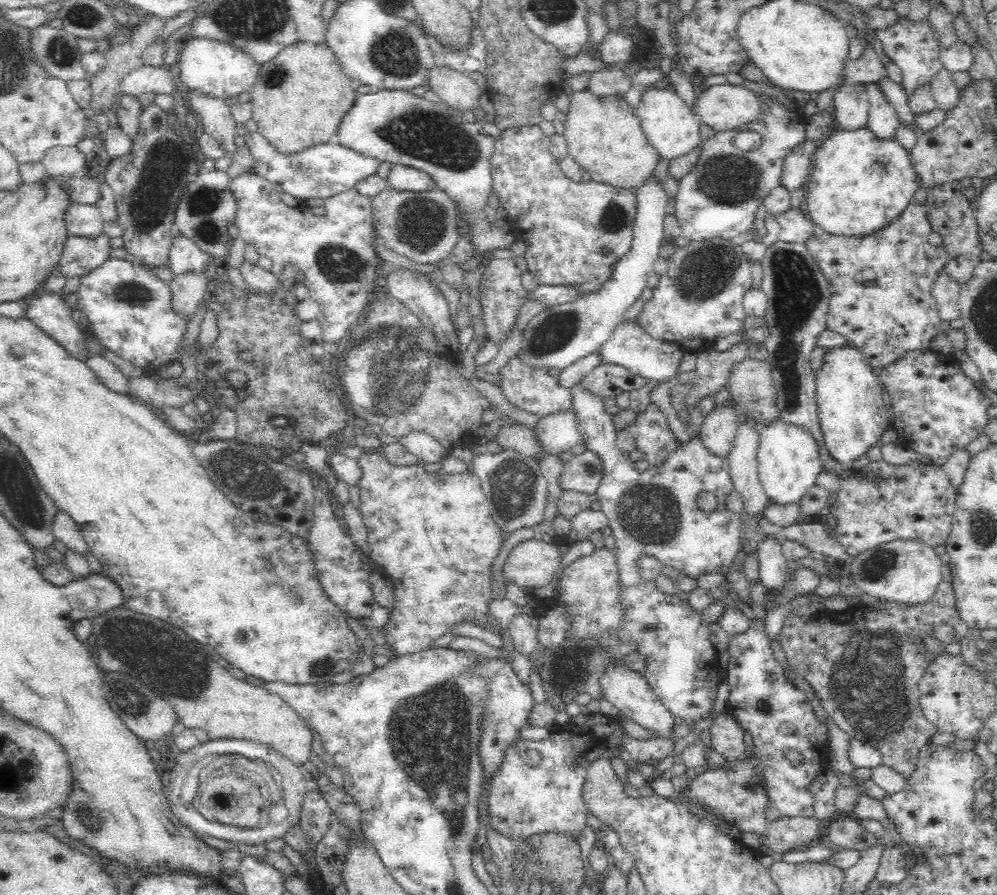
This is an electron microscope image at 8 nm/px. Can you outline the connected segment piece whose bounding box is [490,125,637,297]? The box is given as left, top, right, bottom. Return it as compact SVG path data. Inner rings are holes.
M520 126L504 129L495 138L494 154L490 158L492 192L498 196L507 214L507 226L515 240L526 244L524 260L528 272L540 285L573 286L579 296L600 292L604 284L613 278L613 272L621 258L628 256L633 242L633 228L637 215L636 194L616 191L612 186L586 182L578 184L566 179L559 162L549 150L549 137L539 126Z

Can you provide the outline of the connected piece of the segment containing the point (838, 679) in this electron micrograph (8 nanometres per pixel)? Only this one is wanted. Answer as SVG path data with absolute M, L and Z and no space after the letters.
M942 581L938 584L936 594L932 595L930 600L927 600L920 605L888 605L888 603L882 603L881 600L878 600L881 604L880 608L872 608L861 604L842 612L831 612L830 614L828 614L826 610L815 612L810 616L793 616L792 614L788 614L784 620L784 626L782 626L782 630L780 630L779 644L782 646L782 650L786 655L786 660L788 661L790 669L793 673L800 675L808 681L808 683L810 683L810 687L814 689L814 693L816 693L820 704L823 706L824 710L826 710L828 716L832 718L834 723L846 732L850 738L855 738L874 747L874 749L880 753L880 757L882 757L882 765L894 769L896 772L904 775L904 778L906 778L912 772L912 769L916 767L916 762L918 762L918 754L920 754L920 748L923 748L926 744L928 744L932 736L936 736L936 734L940 732L938 725L926 719L921 704L919 703L920 694L918 686L920 680L923 680L923 677L927 674L928 668L932 665L935 657L945 652L944 642L940 642L940 640L937 640L934 636L931 636L929 634L929 628L940 625L952 626L952 628L956 630L958 638L970 636L970 629L968 629L966 625L962 624L960 617L958 617L958 612L956 611L956 607L954 607L954 601L951 583Z

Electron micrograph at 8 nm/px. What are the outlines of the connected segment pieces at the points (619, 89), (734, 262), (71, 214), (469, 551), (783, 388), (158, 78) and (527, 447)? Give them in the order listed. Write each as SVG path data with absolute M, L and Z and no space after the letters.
M616 65L593 72L588 86L596 98L623 98L630 88L630 77Z
M716 237L689 241L686 246L675 246L668 256L668 270L660 276L660 282L653 288L650 300L644 303L635 323L656 340L679 344L684 350L698 351L709 348L717 338L726 338L743 329L746 311L743 307L744 294L752 287L751 261L740 245Z
M73 202L64 214L64 222L69 236L80 238L98 238L104 228L104 219L94 205L80 205Z
M381 449L376 451L365 450L364 454L357 459L358 464L362 467L362 480L359 484L359 498L361 504L359 505L359 511L362 514L364 524L367 528L366 544L369 550L369 558L373 564L376 564L382 571L382 574L391 581L393 585L393 597L395 604L390 613L388 622L382 626L382 634L384 635L384 645L388 646L388 650L392 650L392 654L396 654L396 657L405 656L414 652L421 652L424 650L432 649L433 642L440 637L451 632L451 628L454 625L464 625L470 623L472 619L475 620L477 626L485 627L485 615L488 614L491 595L491 570L492 562L494 558L498 556L498 552L502 550L504 542L507 538L504 532L498 527L498 523L492 518L489 506L487 505L486 495L481 489L479 478L474 473L464 472L458 474L446 474L443 477L438 477L435 474L426 474L423 472L421 463L414 465L398 465L392 466L386 462L386 459Z
M778 240L768 246L762 258L763 281L760 288L767 298L764 324L769 336L762 343L768 351L771 384L775 388L775 404L779 420L788 426L805 430L814 440L821 460L821 472L842 479L846 464L836 460L826 447L820 428L816 404L815 373L809 367L809 358L818 335L827 328L825 316L829 305L829 286L819 270L815 258L804 244L790 244Z
M142 65L122 80L120 92L134 96L148 92L177 95L178 89L174 86L170 69L165 66Z
M521 423L512 424L511 426L501 426L496 439L498 446L503 452L509 450L522 456L539 455L537 450L537 440L533 438L533 429Z

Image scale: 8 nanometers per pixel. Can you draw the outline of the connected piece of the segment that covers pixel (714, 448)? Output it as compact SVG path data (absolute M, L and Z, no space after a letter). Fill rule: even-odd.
M730 404L714 408L700 426L699 439L704 443L705 450L717 458L727 458L734 446L739 423L739 414Z

